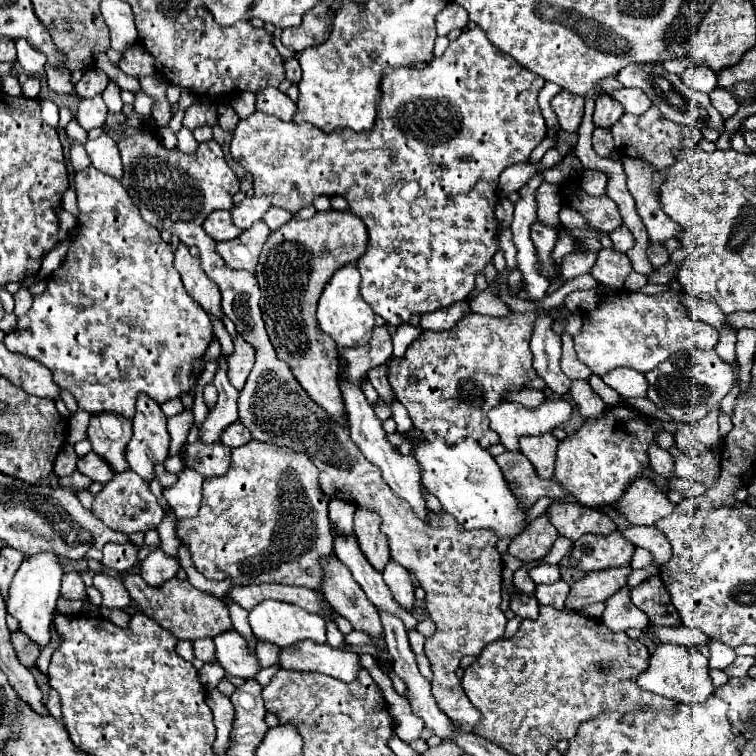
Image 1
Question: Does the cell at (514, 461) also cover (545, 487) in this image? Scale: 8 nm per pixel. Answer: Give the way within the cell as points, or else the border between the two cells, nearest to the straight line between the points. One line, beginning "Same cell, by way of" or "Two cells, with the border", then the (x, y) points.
Same cell, by way of (542, 484)

